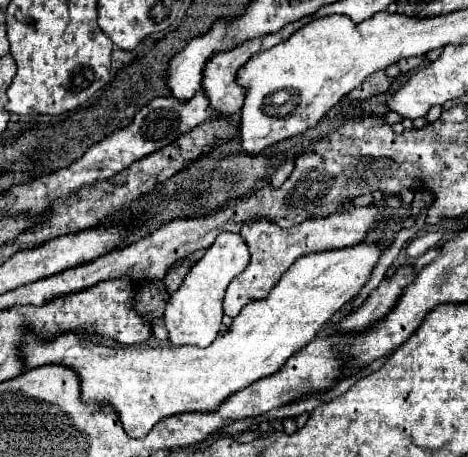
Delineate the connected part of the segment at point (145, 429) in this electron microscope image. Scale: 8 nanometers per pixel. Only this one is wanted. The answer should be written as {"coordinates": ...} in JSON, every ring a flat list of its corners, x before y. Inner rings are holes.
{"coordinates":[[361,241,357,245,351,245,349,249,339,251,321,251,321,253,309,253,299,257,289,271,285,271,279,279,279,283,269,291,269,295,261,301,251,301,241,309,241,313,233,319,229,329,217,335,217,339,201,349,193,345,183,347,171,347,171,349,153,349,145,345,137,347,123,347,123,349,111,349,101,347,95,343,83,345,83,339,79,333,63,333,49,341,37,339,33,333,25,335,23,343,23,357,25,367,41,367,49,363,59,363,73,367,81,375,81,391,83,399,89,405,101,407,101,405,113,405,119,413,119,419,123,423,123,429,129,437,145,437,155,423,159,423,165,417,185,413,185,411,215,411,231,393,277,373,285,361,303,349,321,329,323,325,341,311,353,297,359,295,363,285,371,279,373,267,377,265,379,257,383,255,381,243,367,243]]}

